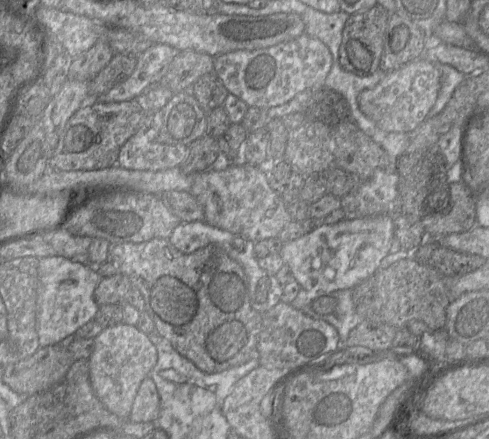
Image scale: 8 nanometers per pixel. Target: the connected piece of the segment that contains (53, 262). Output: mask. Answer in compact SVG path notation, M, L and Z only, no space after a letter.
M63 256L40 258L36 314L40 348L60 344L67 337L75 335L80 327L95 319L99 305L94 292L102 279L97 268Z

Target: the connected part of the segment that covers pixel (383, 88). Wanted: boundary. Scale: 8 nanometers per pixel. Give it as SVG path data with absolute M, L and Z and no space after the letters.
M424 59L413 60L389 72L372 89L363 90L358 103L363 114L386 132L410 133L426 118L440 90L440 71Z

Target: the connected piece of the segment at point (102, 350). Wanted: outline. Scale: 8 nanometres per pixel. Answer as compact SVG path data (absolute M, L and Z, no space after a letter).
M120 323L105 328L94 338L95 350L89 358L90 381L104 406L123 420L129 420L142 381L150 376L158 361L158 349L151 335L138 325Z

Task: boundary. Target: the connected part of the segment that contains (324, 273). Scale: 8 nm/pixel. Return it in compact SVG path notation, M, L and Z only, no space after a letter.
M391 215L344 219L335 224L324 224L298 239L285 242L280 254L303 289L353 289L379 270L381 261L390 253L393 236Z

